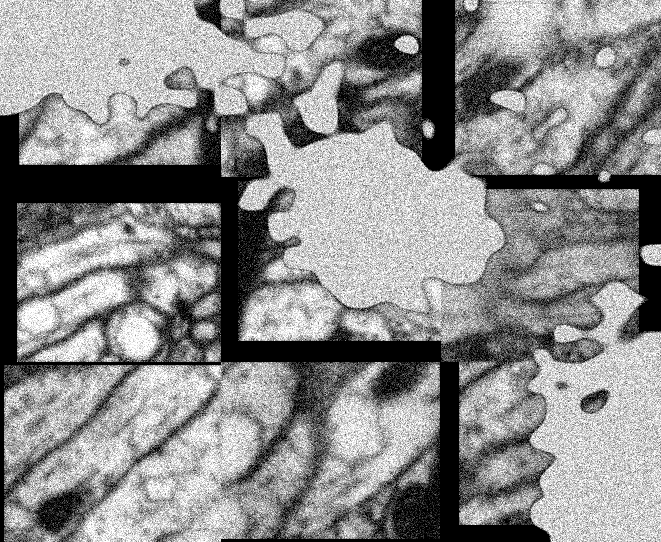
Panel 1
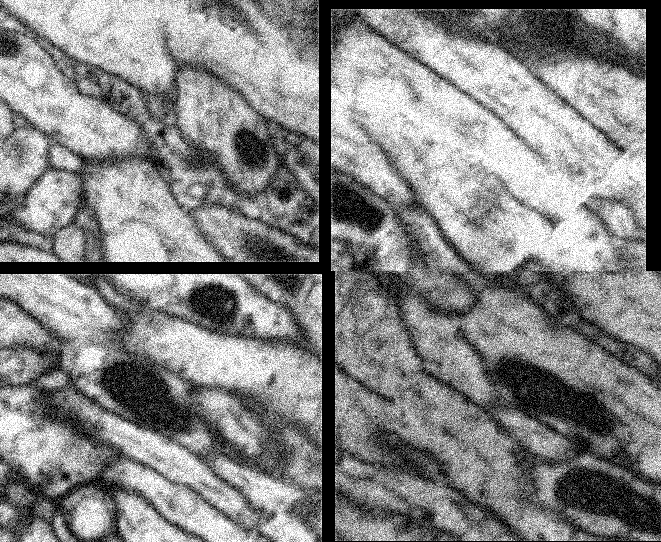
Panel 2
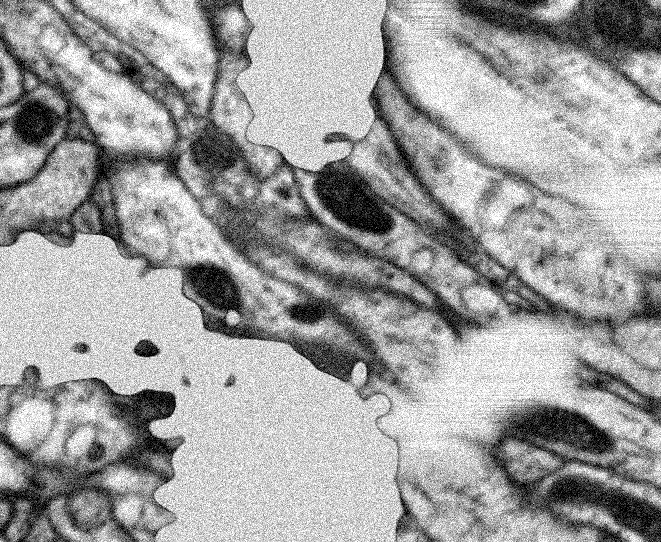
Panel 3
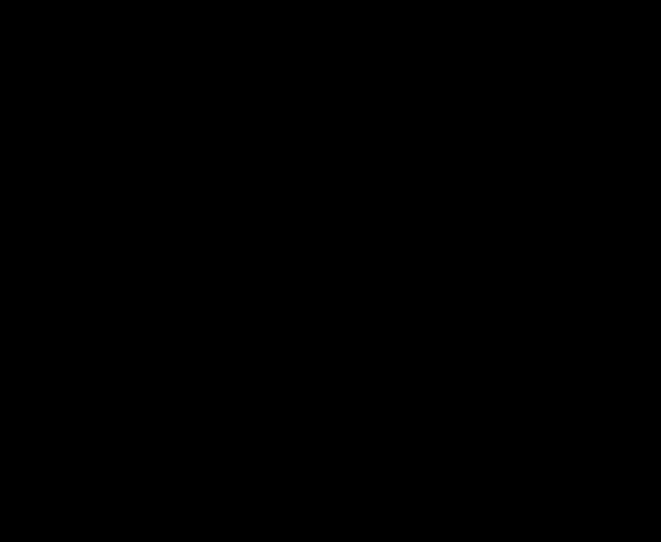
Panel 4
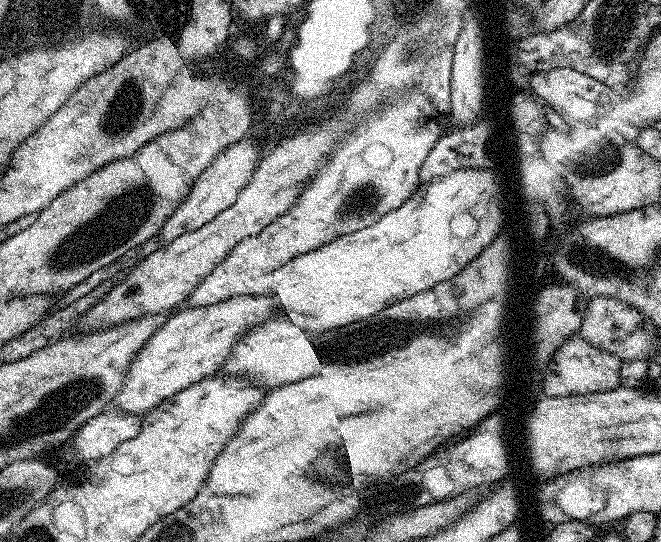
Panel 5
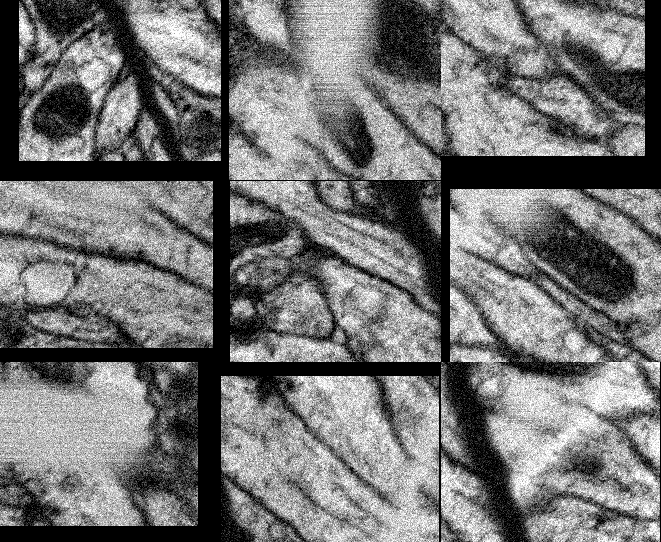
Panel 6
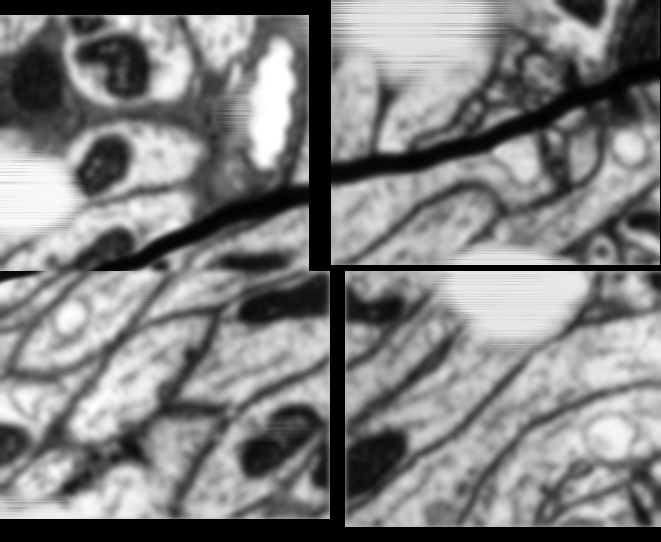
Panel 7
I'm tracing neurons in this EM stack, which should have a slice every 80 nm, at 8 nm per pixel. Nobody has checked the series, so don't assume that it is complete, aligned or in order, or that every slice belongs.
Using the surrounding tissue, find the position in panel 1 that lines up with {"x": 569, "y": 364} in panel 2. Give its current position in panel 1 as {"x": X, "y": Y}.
{"x": 352, "y": 19}

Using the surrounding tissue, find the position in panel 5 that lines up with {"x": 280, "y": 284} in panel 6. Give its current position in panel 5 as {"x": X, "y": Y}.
{"x": 592, "y": 337}

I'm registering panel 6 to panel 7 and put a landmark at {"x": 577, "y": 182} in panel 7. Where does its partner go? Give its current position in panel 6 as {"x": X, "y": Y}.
{"x": 341, "y": 204}

